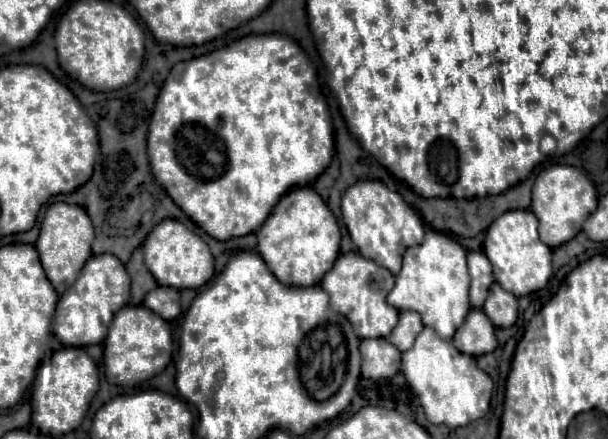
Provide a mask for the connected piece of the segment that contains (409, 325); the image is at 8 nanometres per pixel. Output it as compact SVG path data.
M403 311L403 313L399 313L399 323L393 329L393 333L389 335L389 341L403 353L413 347L413 341L417 337L417 333L421 333L421 329L423 329L423 323L421 323L419 313Z

